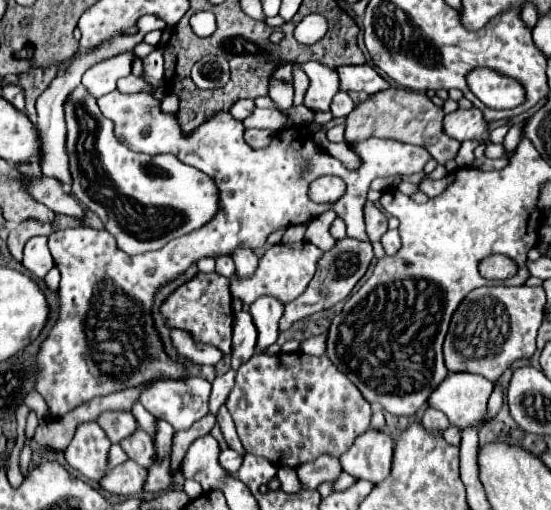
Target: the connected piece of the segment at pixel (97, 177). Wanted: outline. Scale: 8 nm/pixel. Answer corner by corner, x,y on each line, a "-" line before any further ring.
78,85
64,103
68,137
66,151
70,157
70,173
72,173
72,195
92,213
96,213
104,229
116,237
118,247
128,255
138,255
144,251
154,251
164,247
170,239
190,233
200,225
208,223
218,209
218,189
208,175
198,169
180,163
172,155
142,155
130,151
124,143
120,143
114,135
114,123
106,119
96,99
86,91
84,85

